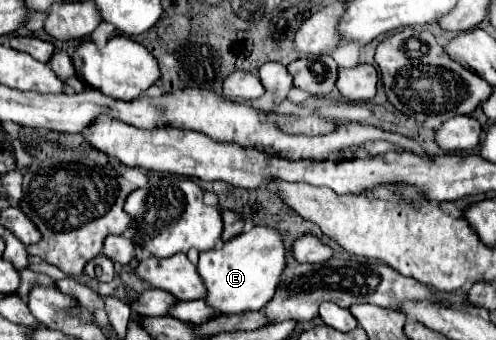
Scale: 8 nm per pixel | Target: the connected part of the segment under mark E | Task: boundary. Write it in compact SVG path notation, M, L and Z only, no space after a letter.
M252 227L250 231L226 241L220 249L200 253L198 275L206 285L204 303L222 315L262 309L270 301L270 295L274 295L274 289L278 287L282 269L286 267L284 257L286 249L280 233L276 229L266 227Z

